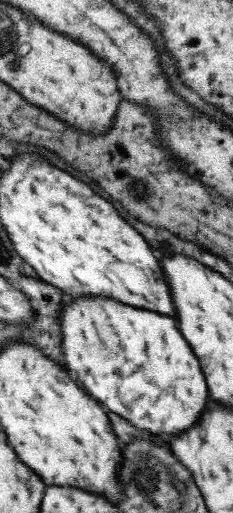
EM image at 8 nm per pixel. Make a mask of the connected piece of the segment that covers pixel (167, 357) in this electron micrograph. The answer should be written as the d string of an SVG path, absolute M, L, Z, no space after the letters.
M80 295L80 297L71 296L72 300L64 300L64 307L62 307L62 335L64 336L62 348L64 348L65 362L67 370L73 375L86 392L90 392L90 396L96 398L100 404L108 406L115 414L120 414L122 418L134 422L136 426L150 430L154 434L178 434L182 430L188 430L192 424L196 424L196 420L202 416L202 412L206 410L206 402L210 398L208 392L208 382L206 376L202 372L201 361L198 359L197 353L192 352L193 348L190 346L189 341L182 335L179 322L173 316L166 314L158 314L158 312L150 311L150 309L138 308L130 304L120 303L116 299L105 296L90 296Z

